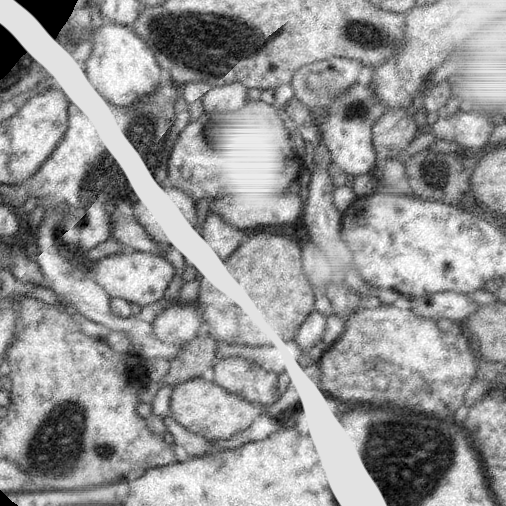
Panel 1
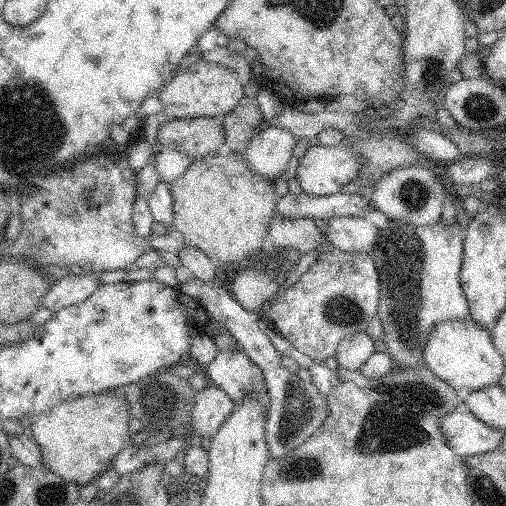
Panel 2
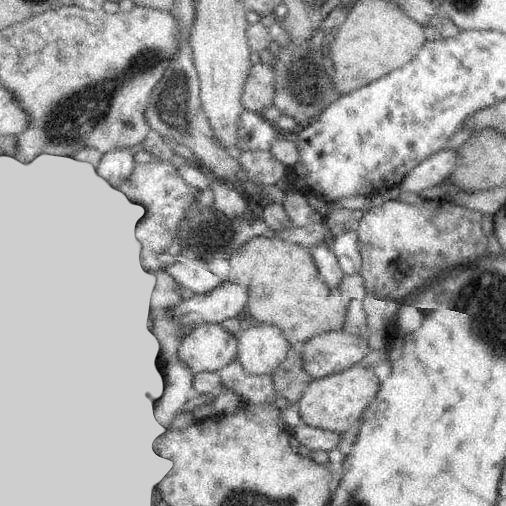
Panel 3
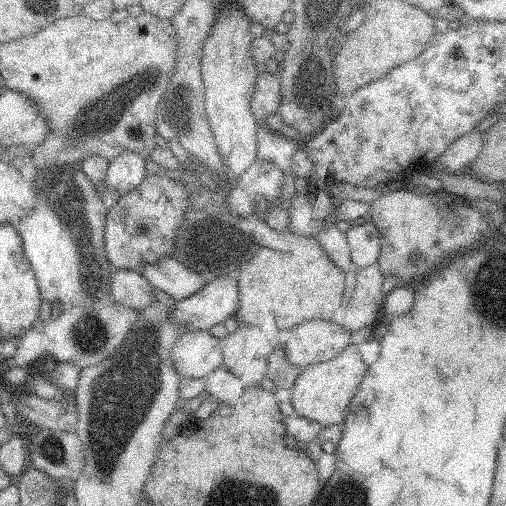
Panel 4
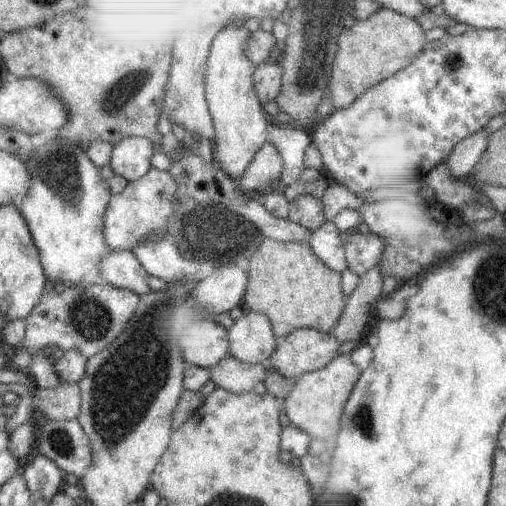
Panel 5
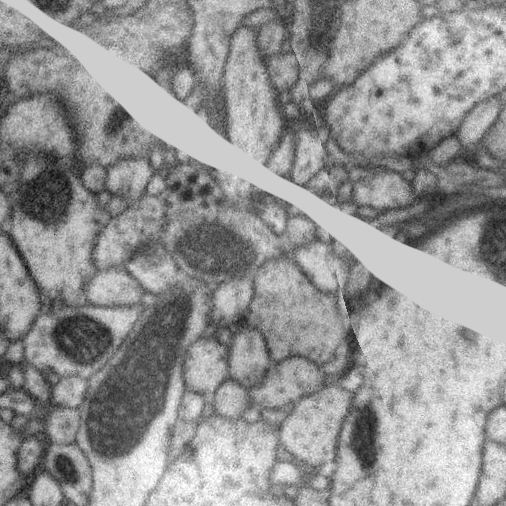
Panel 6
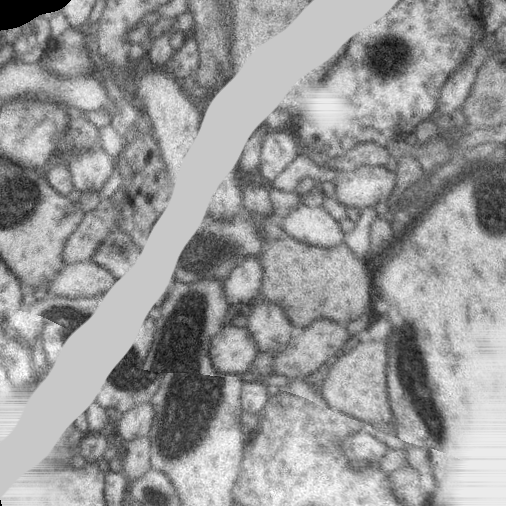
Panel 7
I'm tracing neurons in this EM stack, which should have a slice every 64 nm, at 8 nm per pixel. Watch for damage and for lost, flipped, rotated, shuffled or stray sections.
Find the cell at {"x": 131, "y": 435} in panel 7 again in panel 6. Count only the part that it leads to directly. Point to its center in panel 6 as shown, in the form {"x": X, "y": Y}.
{"x": 71, "y": 391}

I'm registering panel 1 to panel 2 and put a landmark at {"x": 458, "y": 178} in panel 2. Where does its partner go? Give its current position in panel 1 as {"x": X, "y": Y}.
{"x": 17, "y": 220}

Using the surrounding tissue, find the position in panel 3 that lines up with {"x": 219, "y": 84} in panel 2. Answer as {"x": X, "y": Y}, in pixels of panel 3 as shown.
{"x": 324, "y": 410}

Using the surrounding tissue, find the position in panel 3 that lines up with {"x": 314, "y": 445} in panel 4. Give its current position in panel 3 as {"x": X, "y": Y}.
{"x": 321, "y": 456}

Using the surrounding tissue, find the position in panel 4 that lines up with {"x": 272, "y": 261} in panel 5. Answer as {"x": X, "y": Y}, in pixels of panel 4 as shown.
{"x": 268, "y": 270}

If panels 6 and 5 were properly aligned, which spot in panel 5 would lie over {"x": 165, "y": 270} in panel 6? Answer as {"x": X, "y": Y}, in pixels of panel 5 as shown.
{"x": 163, "y": 252}

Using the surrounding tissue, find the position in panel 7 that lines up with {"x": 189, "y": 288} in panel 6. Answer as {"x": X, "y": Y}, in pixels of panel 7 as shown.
{"x": 194, "y": 295}

